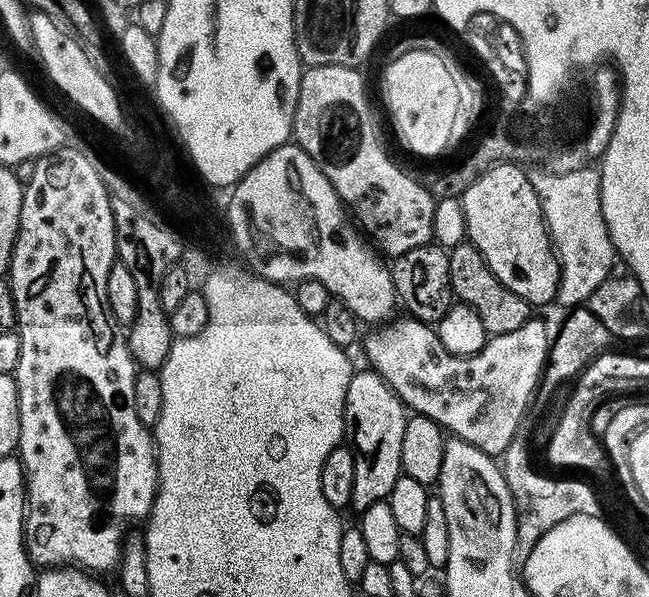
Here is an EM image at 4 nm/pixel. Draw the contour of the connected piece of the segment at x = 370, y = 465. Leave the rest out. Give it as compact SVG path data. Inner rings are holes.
M357 371L346 390L344 440L354 454L354 494L351 507L364 512L374 502L387 500L394 482L402 475L402 430L406 419L403 400L379 374Z

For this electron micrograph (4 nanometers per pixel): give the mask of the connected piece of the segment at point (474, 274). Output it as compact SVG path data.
M467 242L454 245L448 257L450 258L450 286L453 297L459 303L475 310L478 318L482 318L482 326L489 336L510 334L510 330L518 330L518 326L522 326L533 315L533 305L518 298L514 290L506 290L506 286L502 286L502 282L494 278L490 266L486 266L482 254L478 254L474 245Z

